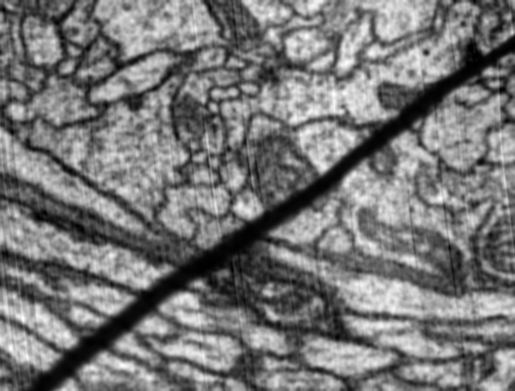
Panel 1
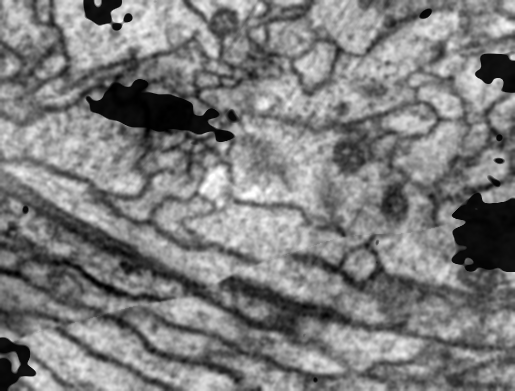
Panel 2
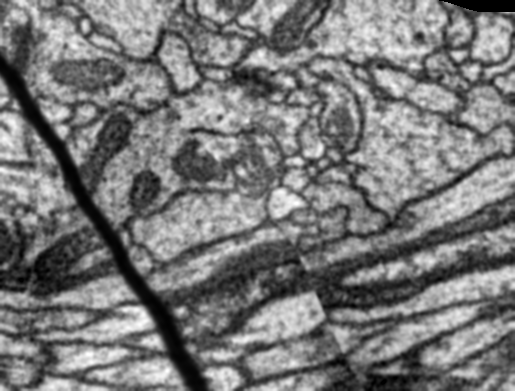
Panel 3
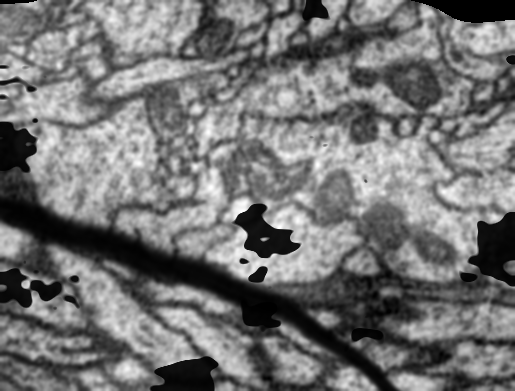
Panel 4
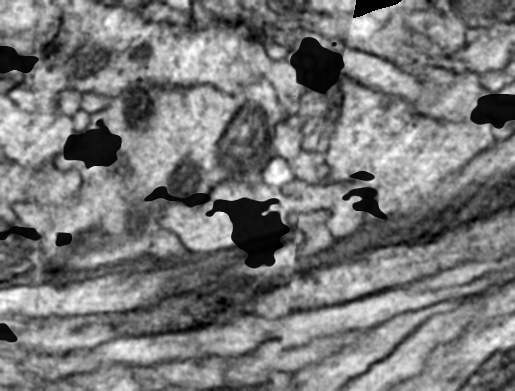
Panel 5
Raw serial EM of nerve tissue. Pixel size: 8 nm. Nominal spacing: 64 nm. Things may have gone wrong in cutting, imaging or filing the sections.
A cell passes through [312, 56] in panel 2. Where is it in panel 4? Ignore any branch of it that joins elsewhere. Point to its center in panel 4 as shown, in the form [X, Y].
[331, 2]

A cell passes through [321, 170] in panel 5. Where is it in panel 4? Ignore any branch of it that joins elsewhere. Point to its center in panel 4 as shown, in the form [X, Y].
[184, 188]

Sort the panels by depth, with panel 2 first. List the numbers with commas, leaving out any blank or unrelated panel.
2, 3, 1, 5, 4

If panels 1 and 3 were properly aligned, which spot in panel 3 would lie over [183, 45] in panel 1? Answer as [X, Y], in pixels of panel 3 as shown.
[349, 51]

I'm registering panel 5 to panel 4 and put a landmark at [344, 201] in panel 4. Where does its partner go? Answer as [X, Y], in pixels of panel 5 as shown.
[181, 185]

